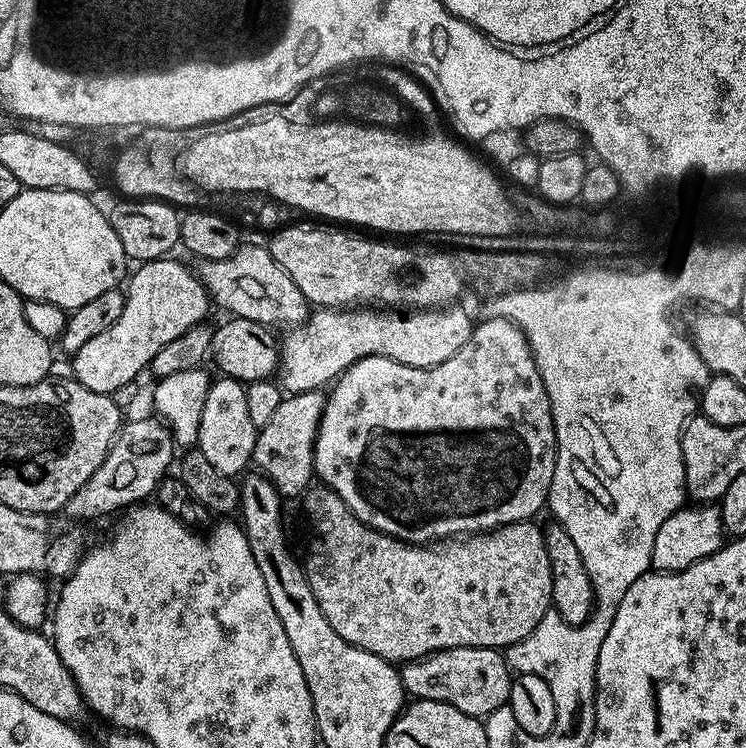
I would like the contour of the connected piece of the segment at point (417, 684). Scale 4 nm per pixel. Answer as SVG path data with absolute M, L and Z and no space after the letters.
M458 646L441 652L431 652L420 660L409 660L399 669L400 680L409 697L417 700L446 702L462 714L477 718L488 717L492 711L507 705L514 673L499 648Z

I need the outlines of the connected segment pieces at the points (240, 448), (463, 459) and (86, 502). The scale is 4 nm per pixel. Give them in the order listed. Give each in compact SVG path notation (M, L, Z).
M231 378L211 381L206 394L206 406L202 406L202 422L198 448L207 461L222 474L235 477L244 467L252 464L252 451L256 445L257 428L250 422L250 409L246 404L245 385Z
M499 318L485 319L485 324L477 323L472 330L472 336L458 350L458 354L454 354L446 362L442 362L433 368L415 368L414 366L406 366L397 360L391 360L385 356L367 356L361 360L356 360L349 366L342 375L331 385L330 391L327 393L324 402L324 413L320 419L320 429L316 435L316 450L314 453L314 472L318 477L319 483L323 487L334 490L334 494L338 494L338 498L342 498L342 502L346 502L346 506L359 518L366 527L372 528L376 532L385 532L388 536L392 536L395 540L404 540L407 544L423 544L425 546L433 542L444 542L449 538L460 538L465 534L479 534L482 532L490 532L494 528L501 528L507 524L513 524L519 520L532 520L535 512L542 509L548 502L548 491L552 485L554 478L554 466L556 465L556 431L554 430L554 422L552 421L552 411L550 410L550 398L546 394L546 386L542 382L542 378L538 374L538 366L536 359L532 353L532 345L529 337L524 337L524 328L521 325L510 322L509 320L501 320Z
M151 419L132 420L129 424L127 421L121 427L116 440L112 443L112 448L102 462L102 466L98 466L98 470L94 470L94 474L90 474L86 486L82 486L82 490L78 490L78 494L74 494L74 498L70 498L70 502L66 502L66 506L62 510L63 515L68 515L72 520L96 520L99 516L108 516L111 512L116 514L133 504L147 501L155 493L161 481L169 475L168 467L171 464L173 467L172 448L174 449L174 441L159 419Z

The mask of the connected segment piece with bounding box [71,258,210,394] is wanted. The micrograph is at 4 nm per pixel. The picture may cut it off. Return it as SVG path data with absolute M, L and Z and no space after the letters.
M172 259L149 260L141 263L136 273L135 271L131 273L133 276L132 281L130 281L131 276L127 281L129 284L128 288L126 287L122 318L118 318L118 322L114 322L110 330L102 330L98 338L90 338L90 342L86 342L86 346L82 346L82 350L71 357L71 375L79 384L95 392L111 394L120 386L135 381L139 377L139 372L143 368L145 371L151 365L152 359L156 357L158 350L162 350L162 346L166 346L166 342L174 342L176 338L186 334L186 330L190 330L196 324L205 323L209 319L210 295L208 289L205 288L199 275L193 269L191 272L186 265L179 264L178 261Z

